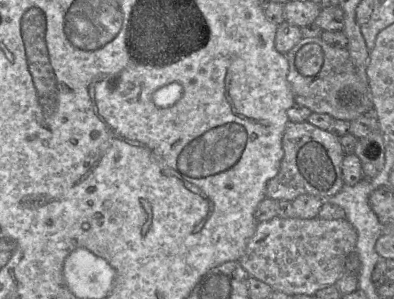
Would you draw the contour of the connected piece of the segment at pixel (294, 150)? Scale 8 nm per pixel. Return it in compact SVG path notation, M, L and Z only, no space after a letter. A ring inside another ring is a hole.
M289 121L282 139L284 156L278 174L267 182L266 197L293 201L303 194L319 198L337 194L344 187L341 167L345 153L339 138L307 121Z

